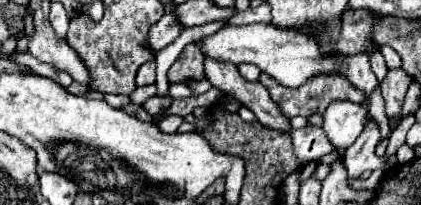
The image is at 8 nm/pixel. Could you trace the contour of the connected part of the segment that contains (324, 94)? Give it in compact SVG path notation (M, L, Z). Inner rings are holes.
M262 72L260 84L266 86L270 98L280 106L280 112L286 118L298 114L310 116L314 112L324 112L324 108L338 98L356 104L364 100L364 92L358 90L354 84L350 84L344 76L320 76L320 78L314 76L312 80L308 80L308 84L302 84L300 88L284 88Z

